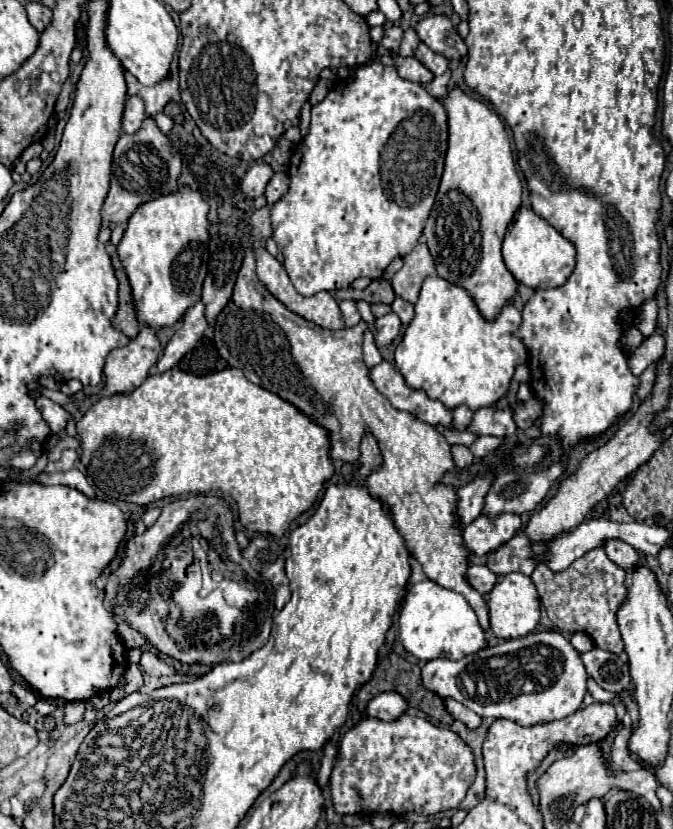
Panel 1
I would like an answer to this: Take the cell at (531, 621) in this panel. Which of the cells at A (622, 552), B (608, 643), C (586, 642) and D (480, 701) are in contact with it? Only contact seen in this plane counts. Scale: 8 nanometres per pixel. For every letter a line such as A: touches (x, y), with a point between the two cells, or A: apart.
A: apart
B: touches (535, 588)
C: apart
D: touches (518, 636)

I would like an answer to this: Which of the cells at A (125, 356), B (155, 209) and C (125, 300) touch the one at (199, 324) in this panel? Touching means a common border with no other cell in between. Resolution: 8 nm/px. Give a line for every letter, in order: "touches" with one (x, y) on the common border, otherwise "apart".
A: touches (158, 357)
B: touches (188, 308)
C: apart

